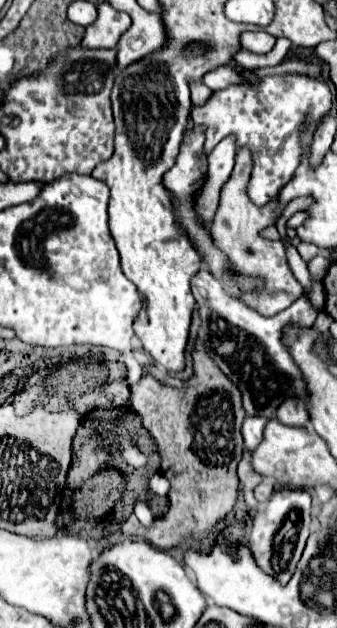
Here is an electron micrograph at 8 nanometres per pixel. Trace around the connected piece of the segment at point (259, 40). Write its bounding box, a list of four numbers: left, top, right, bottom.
[240,32,274,54]

